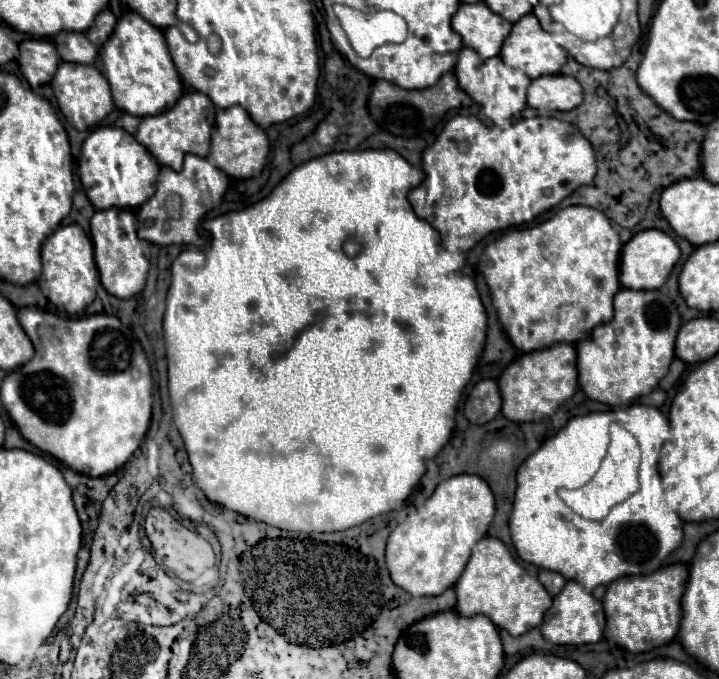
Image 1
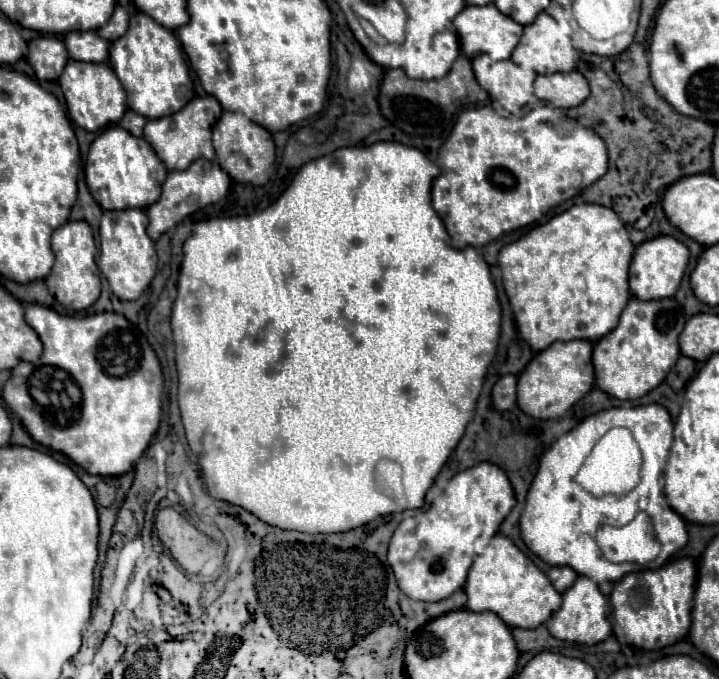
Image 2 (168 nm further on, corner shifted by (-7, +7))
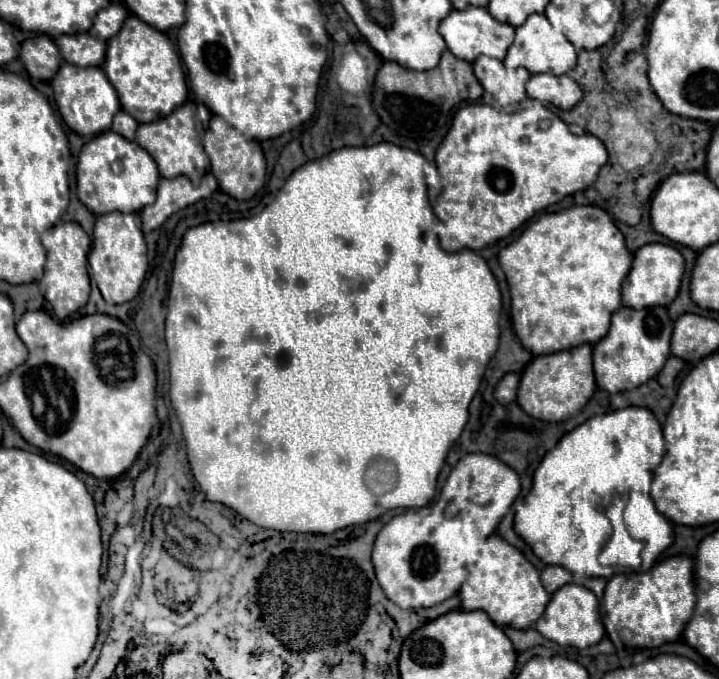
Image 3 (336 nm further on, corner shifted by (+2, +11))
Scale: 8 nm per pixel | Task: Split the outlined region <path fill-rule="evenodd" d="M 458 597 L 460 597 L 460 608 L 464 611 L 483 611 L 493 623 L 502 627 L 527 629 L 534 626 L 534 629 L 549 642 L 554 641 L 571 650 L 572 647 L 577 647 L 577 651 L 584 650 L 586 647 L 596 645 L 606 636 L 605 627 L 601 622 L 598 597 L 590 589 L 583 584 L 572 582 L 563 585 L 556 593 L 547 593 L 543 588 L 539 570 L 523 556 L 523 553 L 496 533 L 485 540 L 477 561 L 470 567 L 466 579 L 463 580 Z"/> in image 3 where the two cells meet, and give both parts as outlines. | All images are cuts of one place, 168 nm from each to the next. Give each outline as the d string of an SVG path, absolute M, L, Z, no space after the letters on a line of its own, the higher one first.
M494 533L487 537L477 561L468 570L458 597L460 608L464 611L480 610L497 625L527 629L542 618L552 594L543 588L539 570L523 553Z
M575 582L563 585L558 592L552 593L542 618L534 623L534 629L549 642L554 641L571 650L573 650L572 647L577 647L577 651L584 650L586 647L596 645L606 636L599 604L598 597L585 585Z

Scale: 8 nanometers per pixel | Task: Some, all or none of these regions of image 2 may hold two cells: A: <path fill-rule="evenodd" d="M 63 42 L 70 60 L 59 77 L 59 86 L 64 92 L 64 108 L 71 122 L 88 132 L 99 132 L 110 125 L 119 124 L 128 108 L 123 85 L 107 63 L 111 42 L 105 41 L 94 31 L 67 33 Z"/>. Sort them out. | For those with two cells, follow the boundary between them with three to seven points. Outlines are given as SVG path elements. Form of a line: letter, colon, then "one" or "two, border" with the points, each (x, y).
A: two, border (70, 59), (86, 62), (106, 62)

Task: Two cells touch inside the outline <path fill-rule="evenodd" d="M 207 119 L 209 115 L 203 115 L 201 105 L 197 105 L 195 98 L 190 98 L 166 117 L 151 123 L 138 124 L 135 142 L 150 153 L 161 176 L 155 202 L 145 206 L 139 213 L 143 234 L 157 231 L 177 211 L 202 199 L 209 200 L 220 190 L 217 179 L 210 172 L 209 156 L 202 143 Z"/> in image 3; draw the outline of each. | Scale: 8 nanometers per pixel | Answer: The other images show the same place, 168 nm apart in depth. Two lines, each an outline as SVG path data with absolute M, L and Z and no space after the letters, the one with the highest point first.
M190 98L166 117L151 123L138 124L135 142L142 145L153 157L162 178L185 175L199 184L202 175L210 172L209 156L202 143L207 119L209 115L203 115L201 105L197 105L195 98Z
M211 172L202 175L199 184L189 177L179 175L173 178L160 178L156 190L156 200L140 211L143 234L157 231L171 215L202 199L211 199L220 190L215 176Z

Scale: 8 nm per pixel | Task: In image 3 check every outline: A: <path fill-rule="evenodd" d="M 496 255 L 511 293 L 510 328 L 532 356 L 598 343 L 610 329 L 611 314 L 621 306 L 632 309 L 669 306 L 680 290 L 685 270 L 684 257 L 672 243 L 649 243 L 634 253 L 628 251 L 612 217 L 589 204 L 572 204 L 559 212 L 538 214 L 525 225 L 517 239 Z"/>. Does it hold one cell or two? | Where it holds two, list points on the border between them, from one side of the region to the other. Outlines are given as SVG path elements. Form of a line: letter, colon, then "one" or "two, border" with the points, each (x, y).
A: two, border (633, 253), (630, 268), (621, 286), (620, 297), (622, 305)

